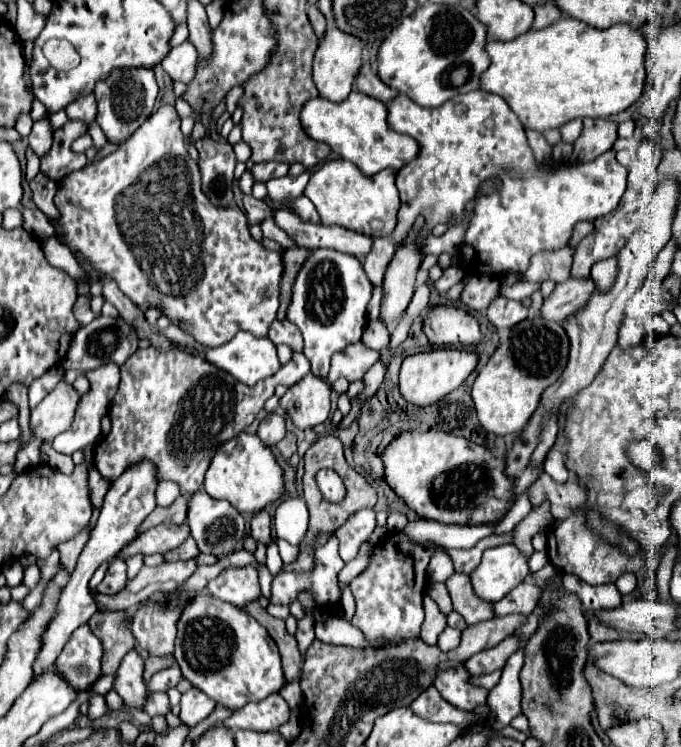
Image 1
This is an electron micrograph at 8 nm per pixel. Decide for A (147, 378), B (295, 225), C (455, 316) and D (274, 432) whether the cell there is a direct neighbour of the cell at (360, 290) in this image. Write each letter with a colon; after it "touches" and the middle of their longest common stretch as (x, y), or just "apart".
A: touches (307, 359)
B: touches (338, 251)
C: apart
D: apart

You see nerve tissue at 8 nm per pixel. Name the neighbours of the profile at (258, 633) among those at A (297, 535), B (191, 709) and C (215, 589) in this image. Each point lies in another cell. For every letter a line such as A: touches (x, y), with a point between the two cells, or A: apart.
A: apart
B: touches (205, 694)
C: touches (223, 600)

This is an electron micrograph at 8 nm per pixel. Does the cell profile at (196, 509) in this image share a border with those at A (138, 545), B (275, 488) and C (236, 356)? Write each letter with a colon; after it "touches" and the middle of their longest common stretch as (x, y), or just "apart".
A: touches (189, 527)
B: touches (222, 499)
C: apart

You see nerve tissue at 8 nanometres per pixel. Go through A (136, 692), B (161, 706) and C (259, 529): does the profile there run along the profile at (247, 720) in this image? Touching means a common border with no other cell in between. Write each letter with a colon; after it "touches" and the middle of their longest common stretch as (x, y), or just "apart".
A: apart
B: apart
C: apart

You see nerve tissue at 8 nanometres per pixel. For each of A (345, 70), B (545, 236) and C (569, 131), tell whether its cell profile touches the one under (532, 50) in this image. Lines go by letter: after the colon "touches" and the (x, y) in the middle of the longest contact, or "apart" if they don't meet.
A: apart
B: touches (505, 103)
C: touches (567, 122)

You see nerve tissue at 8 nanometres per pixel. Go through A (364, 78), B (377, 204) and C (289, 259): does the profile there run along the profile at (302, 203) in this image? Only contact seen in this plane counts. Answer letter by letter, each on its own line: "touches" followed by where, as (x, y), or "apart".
A: apart
B: touches (314, 206)
C: apart

